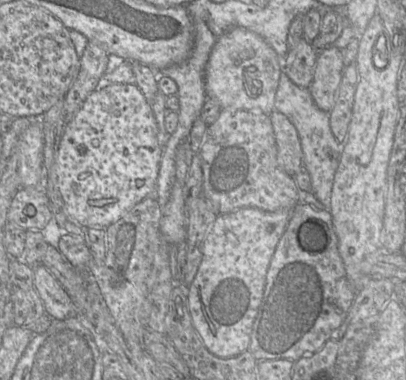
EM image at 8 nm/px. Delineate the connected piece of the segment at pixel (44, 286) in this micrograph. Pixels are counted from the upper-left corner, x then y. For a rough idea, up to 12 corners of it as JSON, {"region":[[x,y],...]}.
{"region":[[43,265],[33,267],[34,287],[46,314],[64,320],[77,307]]}

